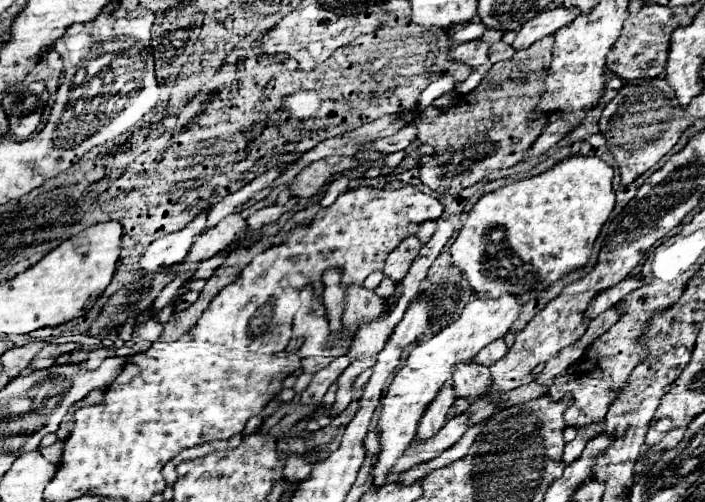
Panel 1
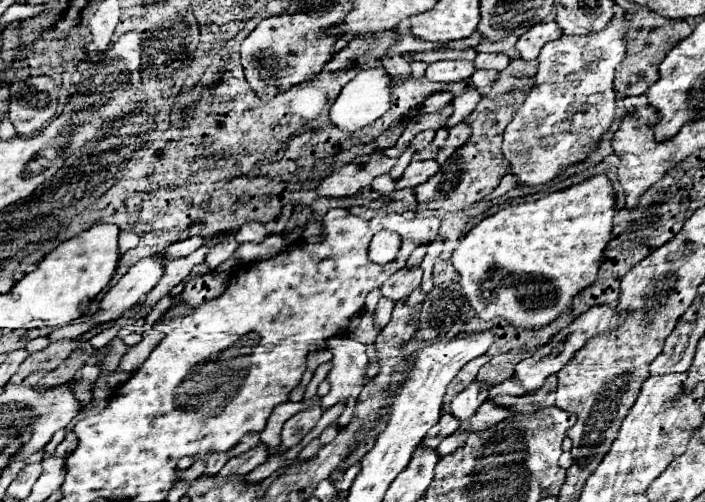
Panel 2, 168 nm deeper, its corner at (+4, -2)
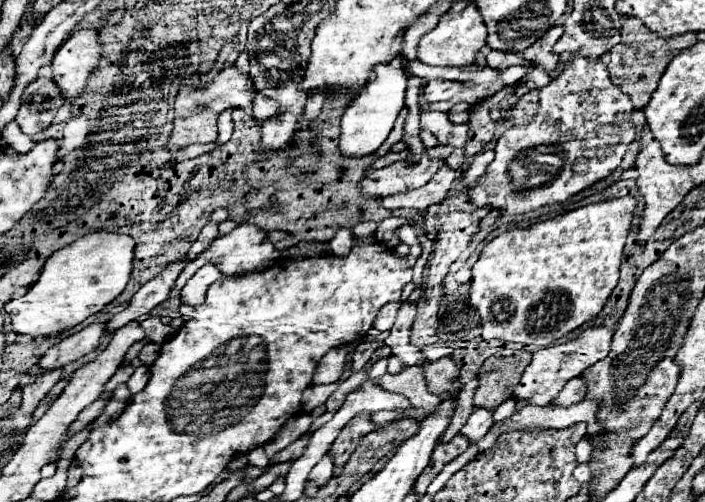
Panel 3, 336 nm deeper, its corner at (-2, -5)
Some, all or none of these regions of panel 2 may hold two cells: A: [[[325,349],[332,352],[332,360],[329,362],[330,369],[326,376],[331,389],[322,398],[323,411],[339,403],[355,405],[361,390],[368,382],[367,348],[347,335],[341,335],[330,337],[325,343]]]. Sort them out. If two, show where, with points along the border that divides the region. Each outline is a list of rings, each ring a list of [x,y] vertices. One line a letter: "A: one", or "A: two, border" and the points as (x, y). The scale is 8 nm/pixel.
A: one

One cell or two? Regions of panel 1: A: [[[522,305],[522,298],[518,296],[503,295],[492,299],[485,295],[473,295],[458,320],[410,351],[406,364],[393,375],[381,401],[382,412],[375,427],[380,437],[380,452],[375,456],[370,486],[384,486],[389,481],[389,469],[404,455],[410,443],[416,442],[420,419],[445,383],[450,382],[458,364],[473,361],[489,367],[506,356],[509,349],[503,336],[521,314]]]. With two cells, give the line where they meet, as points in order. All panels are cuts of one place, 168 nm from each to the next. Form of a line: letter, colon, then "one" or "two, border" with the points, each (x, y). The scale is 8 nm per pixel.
A: two, border (502, 338), (498, 337), (488, 343), (473, 360)

